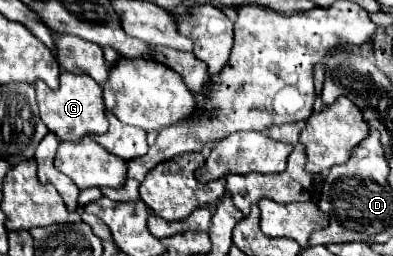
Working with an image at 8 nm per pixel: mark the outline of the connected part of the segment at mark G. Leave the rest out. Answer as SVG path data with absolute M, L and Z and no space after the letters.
M63 71L59 81L61 81L61 87L57 91L49 89L43 81L35 81L39 113L47 129L63 141L75 141L89 133L105 133L109 127L109 121L105 117L103 89L89 75L75 75L75 73Z

